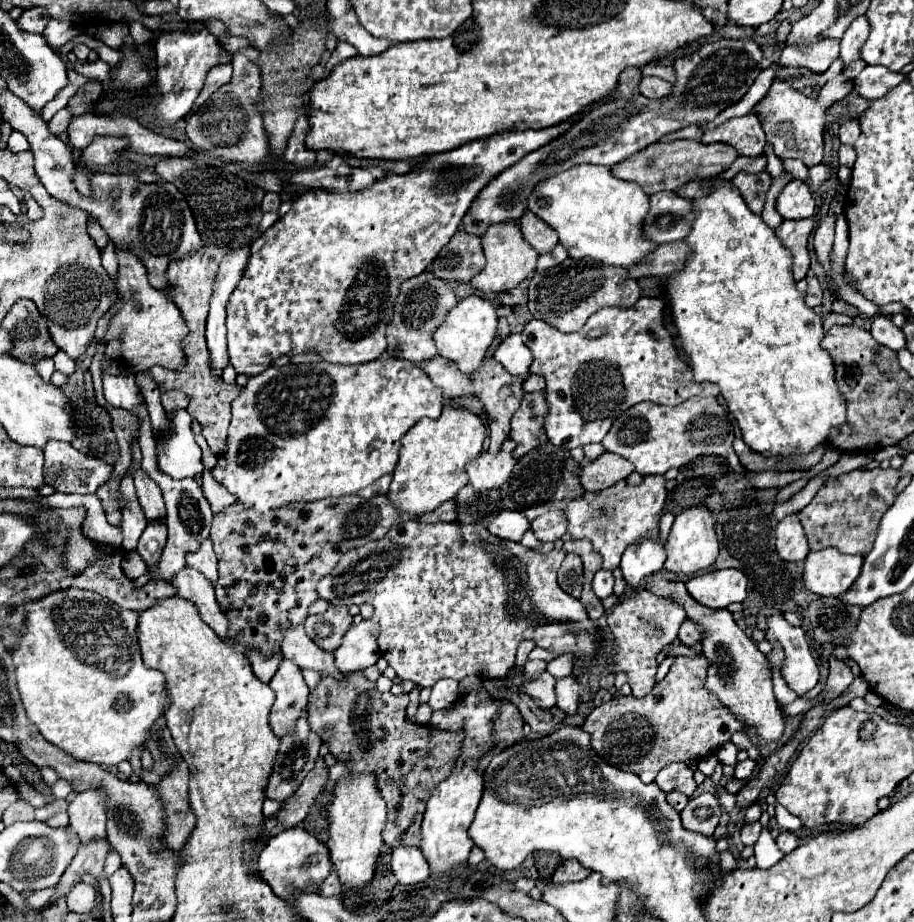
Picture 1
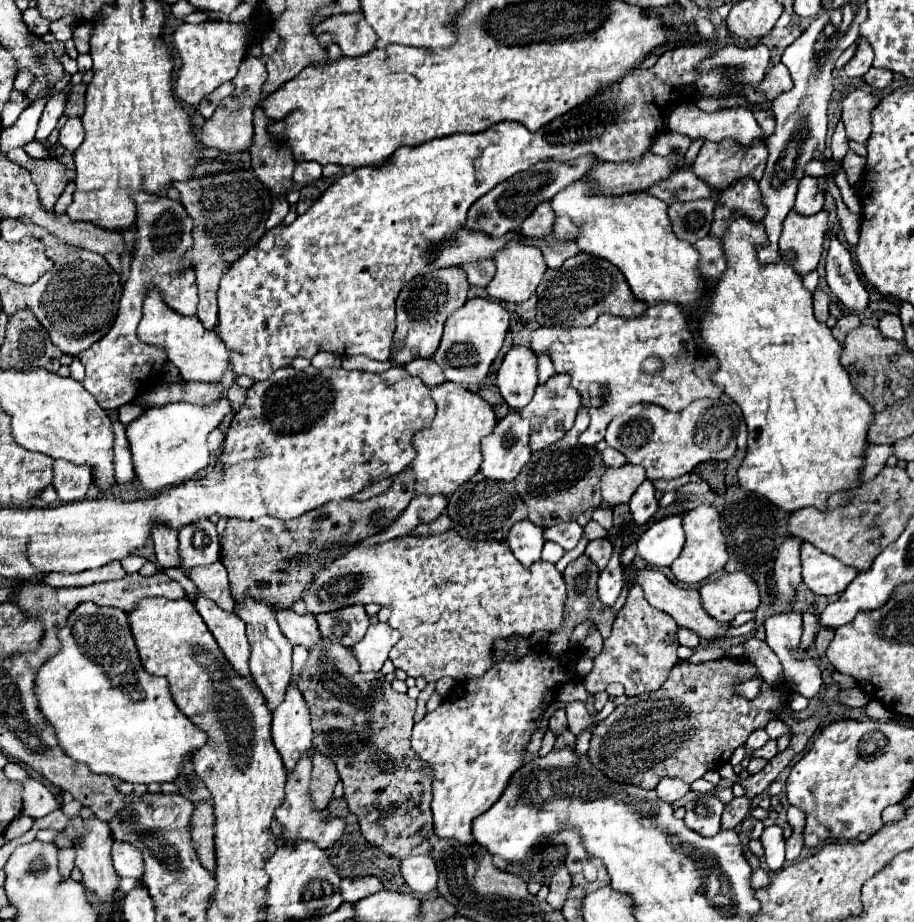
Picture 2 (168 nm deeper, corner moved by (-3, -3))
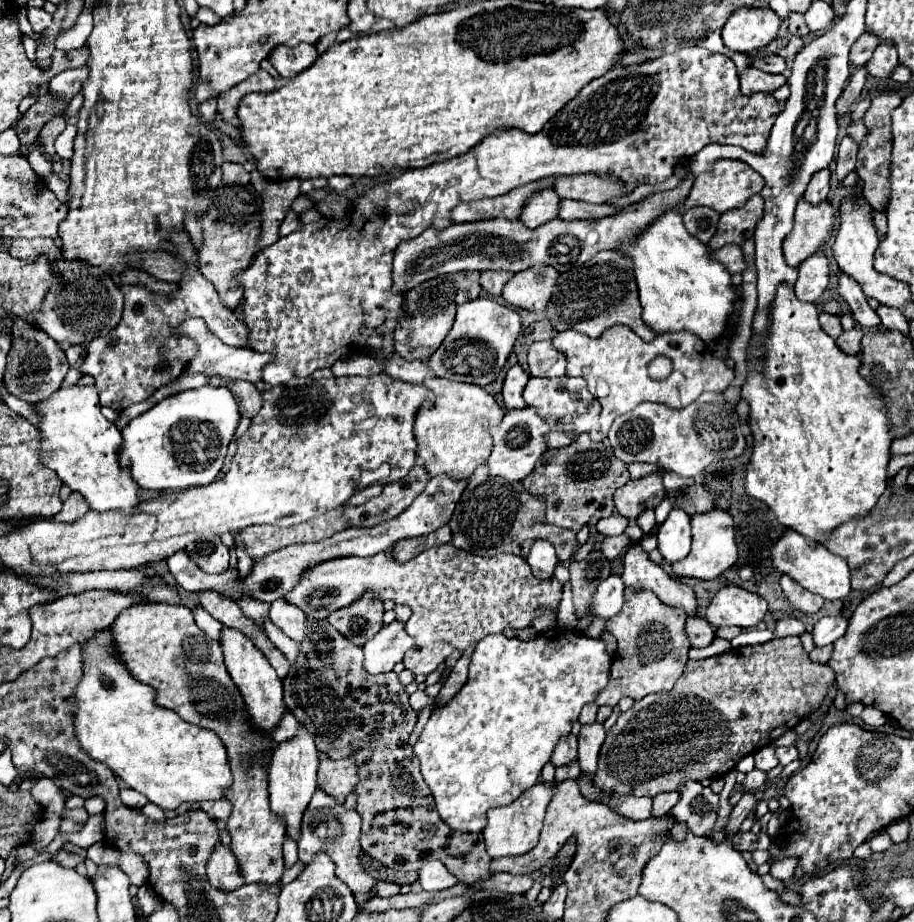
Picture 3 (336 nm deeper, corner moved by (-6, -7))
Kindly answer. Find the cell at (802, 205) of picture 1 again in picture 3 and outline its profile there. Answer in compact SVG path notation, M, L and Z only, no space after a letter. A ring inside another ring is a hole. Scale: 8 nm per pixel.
M822 169L816 175L812 175L812 179L810 179L808 187L806 187L804 199L808 203L820 203L820 201L826 199L828 189L830 189L830 169Z

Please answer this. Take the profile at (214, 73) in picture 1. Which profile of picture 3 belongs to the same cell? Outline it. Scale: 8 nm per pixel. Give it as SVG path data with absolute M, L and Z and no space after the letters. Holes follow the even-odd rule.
M212 97L212 99L204 101L204 103L200 105L200 113L202 113L202 117L204 117L208 123L212 123L214 117L216 117L216 99Z

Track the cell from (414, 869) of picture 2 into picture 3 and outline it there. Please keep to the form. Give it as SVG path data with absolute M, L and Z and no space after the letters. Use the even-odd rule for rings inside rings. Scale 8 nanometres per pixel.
M428 861L418 873L424 891L444 891L458 883L458 879L440 861Z

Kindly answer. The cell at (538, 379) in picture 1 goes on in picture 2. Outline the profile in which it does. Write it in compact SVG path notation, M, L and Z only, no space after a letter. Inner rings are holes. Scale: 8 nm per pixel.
M537 355L537 363L539 363L539 383L545 383L549 377L555 375L555 369L547 355Z

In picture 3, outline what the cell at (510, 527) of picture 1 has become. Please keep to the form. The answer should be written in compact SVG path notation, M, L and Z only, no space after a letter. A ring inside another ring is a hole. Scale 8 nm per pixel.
M536 541L526 557L528 565L532 567L532 573L538 577L538 579L548 579L554 575L554 569L556 565L560 563L556 553L554 553L554 547L548 543L548 541Z

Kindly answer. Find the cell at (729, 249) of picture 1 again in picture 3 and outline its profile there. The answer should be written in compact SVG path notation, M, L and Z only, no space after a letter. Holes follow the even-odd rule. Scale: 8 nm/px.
M780 285L778 287L778 293L776 293L776 299L772 303L772 311L770 311L770 327L768 327L768 333L760 339L766 347L766 357L764 357L764 373L748 367L748 377L746 377L746 383L742 387L742 397L750 403L750 429L752 429L752 435L754 435L754 447L752 447L752 457L750 457L750 463L748 463L748 471L746 471L746 493L762 503L766 503L774 515L778 517L778 521L784 525L784 527L790 527L794 531L798 531L800 535L804 535L808 539L808 543L812 545L820 545L838 525L846 523L848 519L860 519L864 515L868 515L874 505L878 503L880 495L886 491L888 487L888 461L890 461L890 443L892 443L892 433L890 433L890 419L886 415L886 409L884 409L884 401L882 401L882 395L872 387L868 385L862 375L860 375L860 359L858 357L852 357L852 355L846 355L838 349L836 341L820 327L818 323L818 311L816 311L816 305L814 303L802 303L796 299L794 295L794 289L790 289L788 285Z

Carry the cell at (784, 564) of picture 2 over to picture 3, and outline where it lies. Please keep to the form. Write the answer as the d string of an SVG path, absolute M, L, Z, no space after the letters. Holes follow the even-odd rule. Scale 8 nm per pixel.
M782 575L780 587L782 587L784 595L788 597L788 601L792 603L792 607L798 609L798 611L802 611L802 613L814 615L814 613L818 613L820 607L824 605L824 599L822 599L822 597L816 597L814 593L806 591L806 589L800 587L794 579L790 579L788 575Z

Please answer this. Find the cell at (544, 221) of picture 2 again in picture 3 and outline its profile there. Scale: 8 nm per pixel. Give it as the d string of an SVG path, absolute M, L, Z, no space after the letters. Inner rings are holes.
M544 189L540 191L540 195L532 195L532 199L528 199L520 215L520 221L530 229L534 229L542 223L548 223L550 219L556 219L558 205L560 197L554 193L554 189Z

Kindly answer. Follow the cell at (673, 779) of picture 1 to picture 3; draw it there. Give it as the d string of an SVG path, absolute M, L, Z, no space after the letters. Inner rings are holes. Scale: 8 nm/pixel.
M676 791L656 795L656 797L652 799L652 815L654 815L654 817L662 817L662 815L670 813L670 809L678 803L678 799L680 799L680 795L678 795Z

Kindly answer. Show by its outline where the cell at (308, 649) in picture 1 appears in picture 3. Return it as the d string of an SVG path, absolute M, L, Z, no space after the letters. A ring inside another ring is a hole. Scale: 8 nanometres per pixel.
M278 599L276 603L270 605L268 617L276 627L280 627L290 639L302 641L304 639L304 629L306 629L306 615L300 611L296 605L290 605L284 599Z

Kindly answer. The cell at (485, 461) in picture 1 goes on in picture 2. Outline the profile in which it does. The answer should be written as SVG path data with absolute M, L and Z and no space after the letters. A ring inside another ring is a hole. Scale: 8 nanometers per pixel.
M517 411L507 413L507 417L503 417L497 427L493 429L491 435L481 439L481 453L483 453L483 463L481 463L481 473L487 479L495 479L495 481L513 481L517 477L517 473L521 471L521 467L529 461L531 451L529 451L529 421L521 419Z

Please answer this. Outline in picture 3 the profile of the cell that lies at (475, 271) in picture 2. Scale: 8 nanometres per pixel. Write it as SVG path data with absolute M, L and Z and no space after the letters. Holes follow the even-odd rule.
M484 271L480 277L480 283L482 283L484 291L488 291L494 297L500 297L502 289L510 281L510 277L512 277L512 273L508 273L508 271Z

